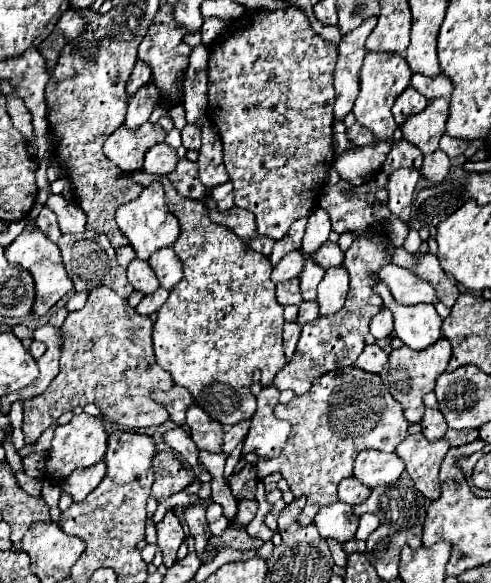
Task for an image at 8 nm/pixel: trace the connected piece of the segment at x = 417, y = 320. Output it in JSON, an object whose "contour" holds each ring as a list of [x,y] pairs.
{"contour":[[[379,280],[375,284],[375,292],[383,298],[385,308],[391,310],[395,322],[395,336],[413,350],[423,350],[435,344],[441,338],[441,318],[435,312],[433,304],[415,304],[401,306],[391,296],[391,290]]]}

